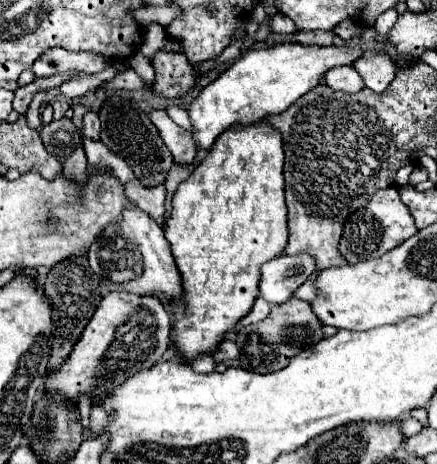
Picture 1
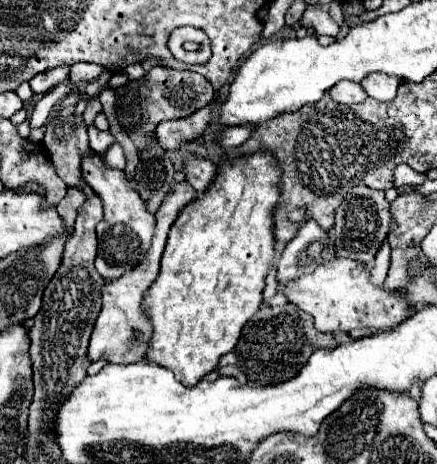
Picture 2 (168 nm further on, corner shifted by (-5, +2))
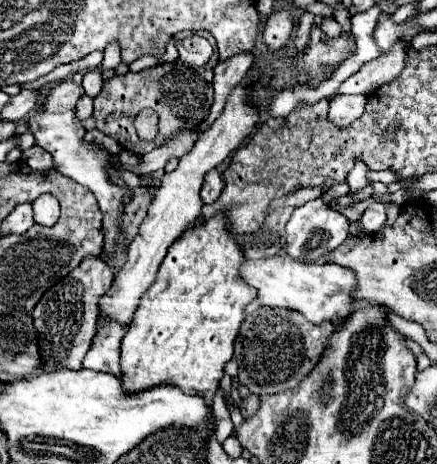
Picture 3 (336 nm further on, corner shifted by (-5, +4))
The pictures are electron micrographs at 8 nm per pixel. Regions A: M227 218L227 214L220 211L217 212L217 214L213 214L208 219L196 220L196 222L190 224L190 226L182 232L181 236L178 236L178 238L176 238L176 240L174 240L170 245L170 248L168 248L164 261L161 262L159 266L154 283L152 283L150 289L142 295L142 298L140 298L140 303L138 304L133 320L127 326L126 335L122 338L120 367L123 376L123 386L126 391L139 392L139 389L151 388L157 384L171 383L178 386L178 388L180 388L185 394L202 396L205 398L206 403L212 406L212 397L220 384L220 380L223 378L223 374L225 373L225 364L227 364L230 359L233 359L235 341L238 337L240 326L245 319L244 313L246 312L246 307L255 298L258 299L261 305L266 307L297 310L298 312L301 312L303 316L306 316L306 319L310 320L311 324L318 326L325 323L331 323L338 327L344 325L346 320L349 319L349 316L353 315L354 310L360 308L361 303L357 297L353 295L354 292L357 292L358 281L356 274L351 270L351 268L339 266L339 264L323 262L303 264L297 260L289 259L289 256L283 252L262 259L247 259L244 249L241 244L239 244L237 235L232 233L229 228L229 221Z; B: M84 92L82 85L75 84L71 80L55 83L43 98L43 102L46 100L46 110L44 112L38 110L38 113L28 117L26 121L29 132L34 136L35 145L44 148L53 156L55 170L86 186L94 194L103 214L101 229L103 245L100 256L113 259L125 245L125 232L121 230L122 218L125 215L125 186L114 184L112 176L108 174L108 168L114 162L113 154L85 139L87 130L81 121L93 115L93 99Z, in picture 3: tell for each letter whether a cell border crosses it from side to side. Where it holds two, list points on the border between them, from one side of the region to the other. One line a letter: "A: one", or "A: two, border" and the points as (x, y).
A: two, border (246, 258), (240, 266), (239, 275), (255, 289), (257, 297)
B: two, border (84, 93), (77, 100), (74, 112), (74, 115), (80, 121)

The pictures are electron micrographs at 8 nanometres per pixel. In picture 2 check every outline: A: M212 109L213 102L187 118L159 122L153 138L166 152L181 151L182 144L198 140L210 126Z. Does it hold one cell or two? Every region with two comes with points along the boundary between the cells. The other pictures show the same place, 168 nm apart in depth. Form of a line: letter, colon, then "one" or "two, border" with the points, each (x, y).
A: one

